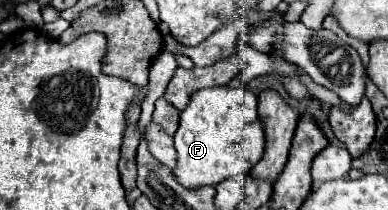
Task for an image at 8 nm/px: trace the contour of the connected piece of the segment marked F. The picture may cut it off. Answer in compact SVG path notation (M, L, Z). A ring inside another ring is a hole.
M211 87L193 95L187 109L181 111L179 129L173 135L177 167L173 175L185 189L217 185L229 177L247 175L263 155L265 135L257 119L257 97L245 89Z

